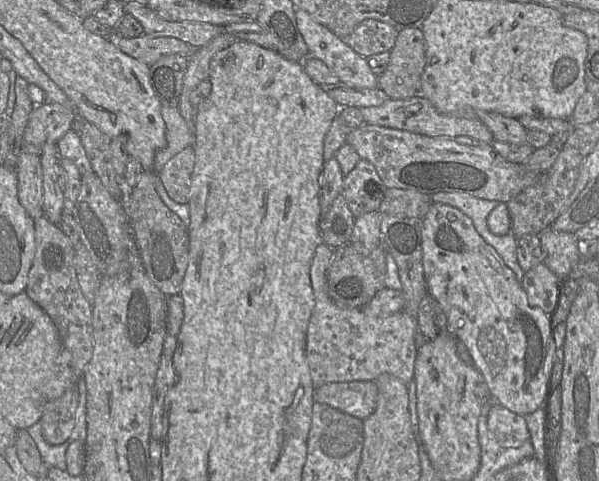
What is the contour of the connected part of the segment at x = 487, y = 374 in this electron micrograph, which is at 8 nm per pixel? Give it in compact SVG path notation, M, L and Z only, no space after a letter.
M433 203L427 212L423 221L422 230L422 263L424 269L424 278L427 286L427 293L431 295L440 305L447 317L447 328L457 337L457 340L461 341L468 352L470 353L475 368L479 371L482 378L486 382L491 396L504 408L519 414L527 415L534 412L543 404L544 396L546 395L549 385L549 375L547 371L547 365L551 361L548 361L548 349L550 340L553 340L552 332L553 327L551 324L551 317L546 314L539 307L533 307L528 302L528 297L520 282L516 278L514 272L505 265L501 256L496 250L487 244L483 238L475 230L472 220L462 213L460 210L453 206L449 206L441 203Z

